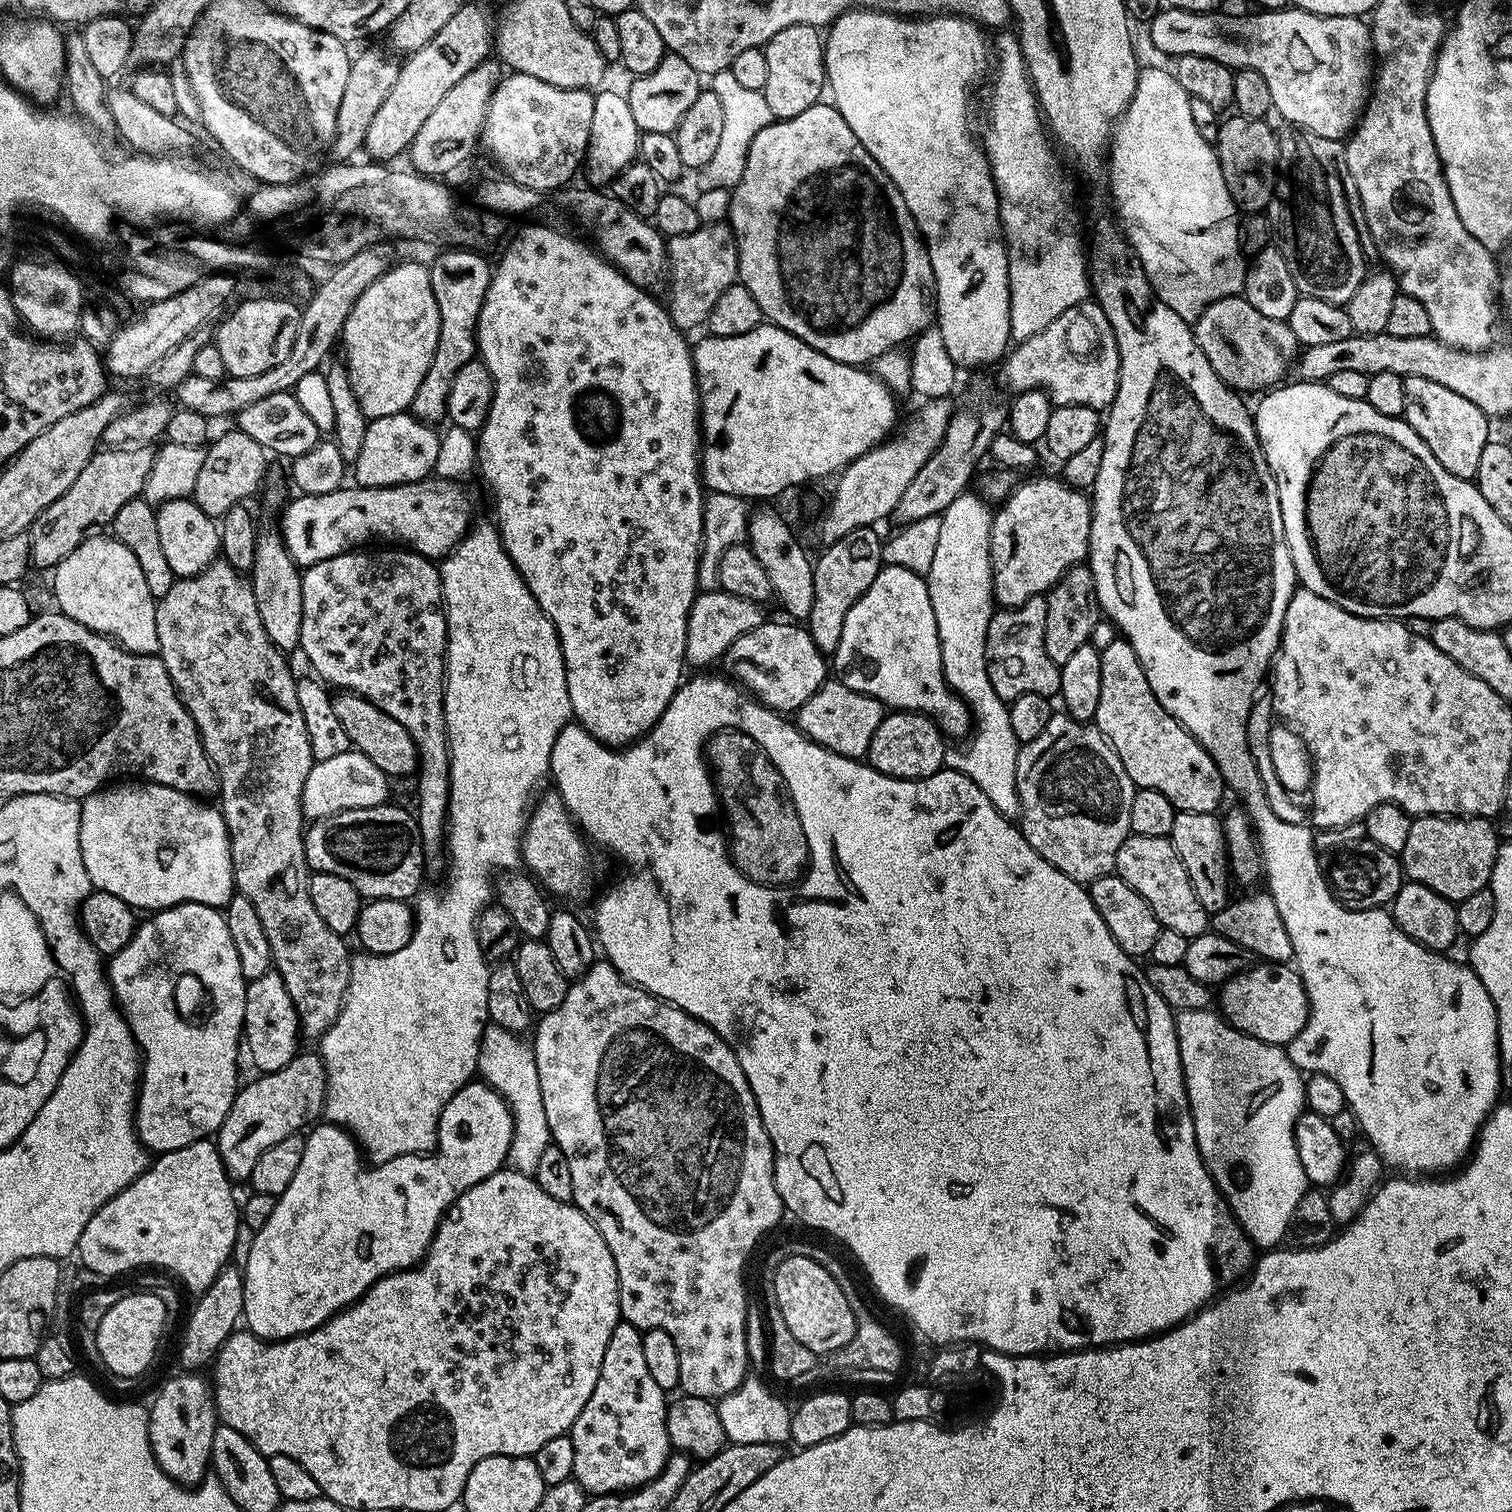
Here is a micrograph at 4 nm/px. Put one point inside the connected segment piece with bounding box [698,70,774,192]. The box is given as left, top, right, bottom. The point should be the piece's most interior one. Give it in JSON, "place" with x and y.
{"place":[745,111]}

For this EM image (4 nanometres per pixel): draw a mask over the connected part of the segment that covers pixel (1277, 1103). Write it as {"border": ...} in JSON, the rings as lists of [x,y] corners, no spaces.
{"border":[[[1199,1008],[1179,1010],[1176,1037],[1180,1065],[1184,1071],[1184,1088],[1192,1110],[1198,1150],[1212,1181],[1219,1188],[1231,1215],[1253,1245],[1276,1246],[1289,1231],[1299,1202],[1310,1185],[1298,1158],[1294,1130],[1296,1120],[1305,1111],[1304,1081],[1287,1051],[1279,1044],[1267,1044],[1232,1027],[1219,1011]]]}

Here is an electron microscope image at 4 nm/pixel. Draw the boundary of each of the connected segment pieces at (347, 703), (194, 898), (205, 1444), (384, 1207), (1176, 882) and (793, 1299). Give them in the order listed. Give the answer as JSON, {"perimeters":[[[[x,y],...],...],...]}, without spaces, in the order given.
{"perimeters":[[[[341,691],[333,699],[332,705],[334,714],[338,714],[338,722],[342,722],[342,730],[346,730],[350,738],[352,748],[366,754],[366,758],[370,758],[370,762],[374,762],[374,766],[378,766],[378,770],[382,770],[385,776],[411,777],[417,771],[416,744],[402,722],[394,722],[390,714],[378,710],[366,697],[357,696],[354,692]]],[[[120,782],[83,797],[80,849],[93,889],[122,898],[134,910],[173,908],[175,904],[205,904],[223,909],[234,895],[232,855],[224,814],[219,807],[208,804],[211,803],[186,792],[151,782]]],[[[179,1374],[173,1380],[168,1380],[160,1388],[160,1393],[153,1398],[148,1408],[148,1433],[150,1434],[150,1446],[154,1458],[160,1469],[172,1480],[185,1486],[199,1485],[205,1479],[212,1459],[212,1443],[214,1442],[214,1430],[218,1423],[214,1397],[206,1383],[205,1377],[200,1374]]],[[[483,1082],[465,1084],[446,1102],[440,1112],[438,1147],[434,1154],[400,1156],[385,1164],[360,1168],[362,1152],[356,1141],[337,1124],[317,1123],[304,1136],[302,1163],[290,1186],[278,1197],[270,1222],[251,1237],[248,1261],[242,1264],[246,1290],[242,1320],[247,1331],[265,1342],[289,1340],[303,1332],[313,1332],[318,1325],[364,1297],[364,1272],[387,1274],[419,1264],[448,1207],[470,1186],[505,1167],[511,1141],[512,1112],[508,1103]]],[[[1128,835],[1118,850],[1115,875],[1126,882],[1154,910],[1161,928],[1175,930],[1178,934],[1194,937],[1209,931],[1210,913],[1198,902],[1194,894],[1194,886],[1186,874],[1186,866],[1182,866],[1182,858],[1178,858],[1178,850],[1167,836],[1162,838],[1146,838],[1145,836]]],[[[791,1254],[785,1256],[772,1276],[772,1292],[776,1295],[774,1307],[782,1314],[790,1334],[794,1334],[802,1346],[807,1346],[817,1354],[839,1353],[856,1333],[851,1299],[842,1292],[842,1286],[832,1277],[831,1269],[819,1259]]]]}

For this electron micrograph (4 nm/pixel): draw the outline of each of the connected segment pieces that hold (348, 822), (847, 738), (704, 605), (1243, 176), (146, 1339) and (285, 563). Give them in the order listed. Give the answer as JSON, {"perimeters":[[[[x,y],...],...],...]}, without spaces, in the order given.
{"perimeters":[[[[385,802],[373,808],[342,810],[333,816],[323,816],[321,820],[311,821],[307,825],[304,838],[304,853],[309,869],[312,872],[329,872],[338,874],[338,878],[346,878],[360,892],[361,897],[368,900],[411,901],[421,891],[426,853],[424,843],[420,840],[420,828],[416,824],[415,815],[409,809],[407,812],[392,803]]],[[[829,678],[817,692],[806,698],[806,702],[795,713],[794,723],[804,735],[826,750],[860,760],[867,757],[870,738],[874,738],[874,730],[878,730],[885,715],[885,705],[875,696],[850,690],[850,686],[840,683],[839,679]]],[[[723,590],[700,592],[688,615],[685,661],[696,668],[704,668],[715,660],[717,663],[723,657],[724,651],[734,642],[738,642],[738,638],[742,638],[742,634],[765,623],[766,616],[760,608],[763,607],[757,601],[747,600]]],[[[1232,114],[1232,117],[1225,124],[1223,121],[1214,132],[1216,135],[1216,140],[1214,136],[1214,147],[1216,156],[1220,159],[1222,174],[1226,178],[1226,186],[1230,190],[1232,201],[1235,202],[1237,209],[1244,214],[1264,212],[1272,200],[1272,192],[1276,188],[1276,156],[1280,152],[1280,146],[1278,132],[1275,132],[1268,123],[1267,119],[1255,120],[1249,116]]],[[[132,1292],[129,1296],[121,1295],[106,1310],[106,1315],[102,1322],[94,1329],[96,1336],[96,1352],[100,1355],[100,1360],[116,1376],[140,1376],[152,1364],[152,1359],[156,1356],[156,1351],[160,1348],[160,1339],[164,1336],[164,1323],[168,1320],[168,1304],[160,1296],[155,1296],[152,1292]]],[[[261,531],[256,538],[256,553],[250,569],[250,583],[262,626],[276,648],[283,652],[295,651],[300,644],[302,626],[302,582],[301,569],[294,563],[284,545],[283,535],[279,531]]]]}

